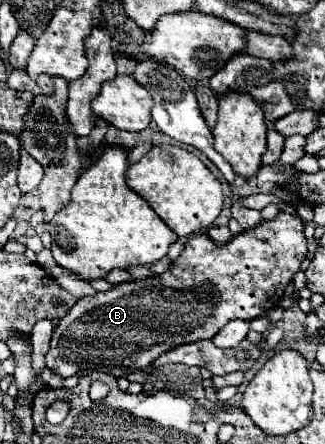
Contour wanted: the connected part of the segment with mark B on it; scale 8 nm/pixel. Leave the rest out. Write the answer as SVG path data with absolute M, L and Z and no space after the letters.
M279 212L273 220L261 220L257 226L243 230L225 244L213 242L205 232L195 234L185 242L181 256L167 272L143 278L139 282L111 284L111 290L107 292L79 298L55 326L45 364L63 378L75 376L75 372L99 364L145 370L161 354L181 344L213 338L231 320L251 322L253 318L275 308L285 294L285 286L299 272L305 254L307 240L303 236L303 222L287 212Z

